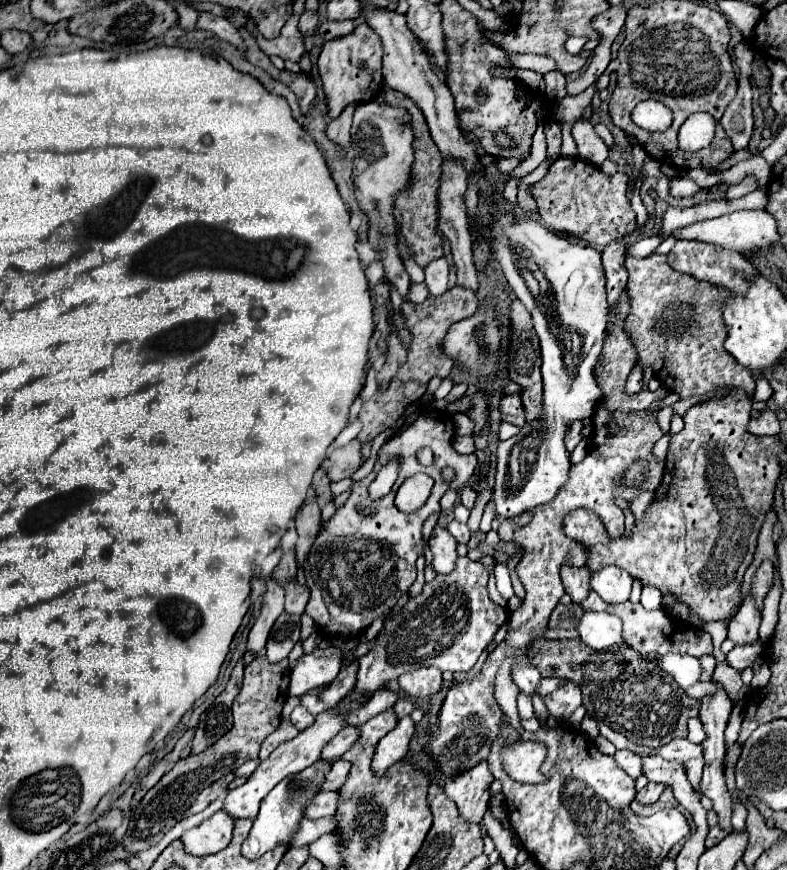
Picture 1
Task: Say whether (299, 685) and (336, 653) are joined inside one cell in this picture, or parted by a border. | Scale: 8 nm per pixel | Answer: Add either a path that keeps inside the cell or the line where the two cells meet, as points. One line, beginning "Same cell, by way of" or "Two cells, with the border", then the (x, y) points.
Same cell, by way of (300, 676)

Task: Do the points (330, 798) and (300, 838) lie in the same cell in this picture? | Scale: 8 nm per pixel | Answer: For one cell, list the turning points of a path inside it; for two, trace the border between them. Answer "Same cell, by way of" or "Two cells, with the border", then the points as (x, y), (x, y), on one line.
Two cells, with the border (304, 818), (310, 820), (317, 820), (323, 817), (333, 817)

